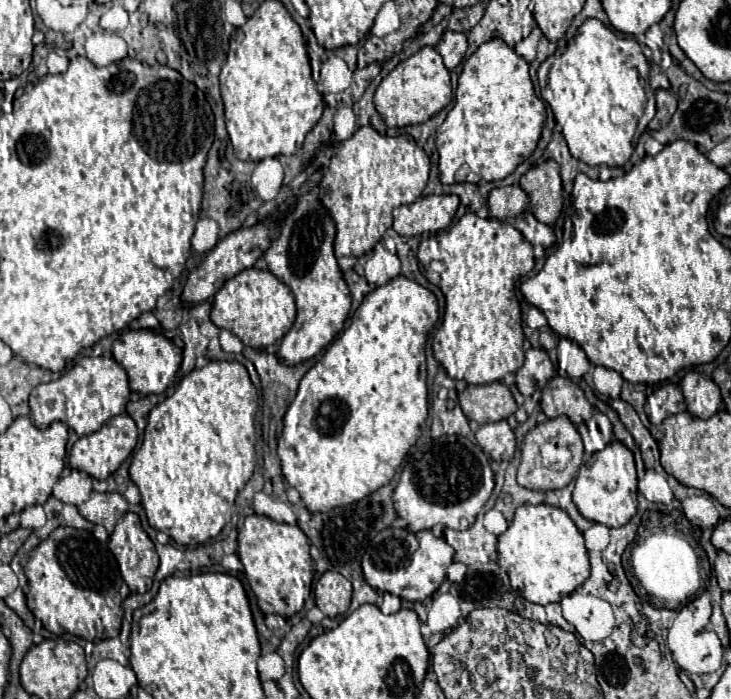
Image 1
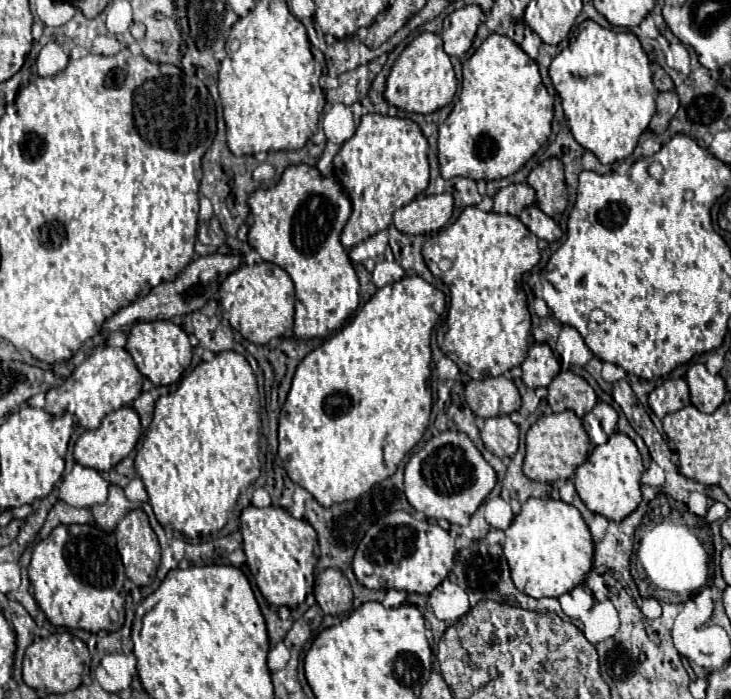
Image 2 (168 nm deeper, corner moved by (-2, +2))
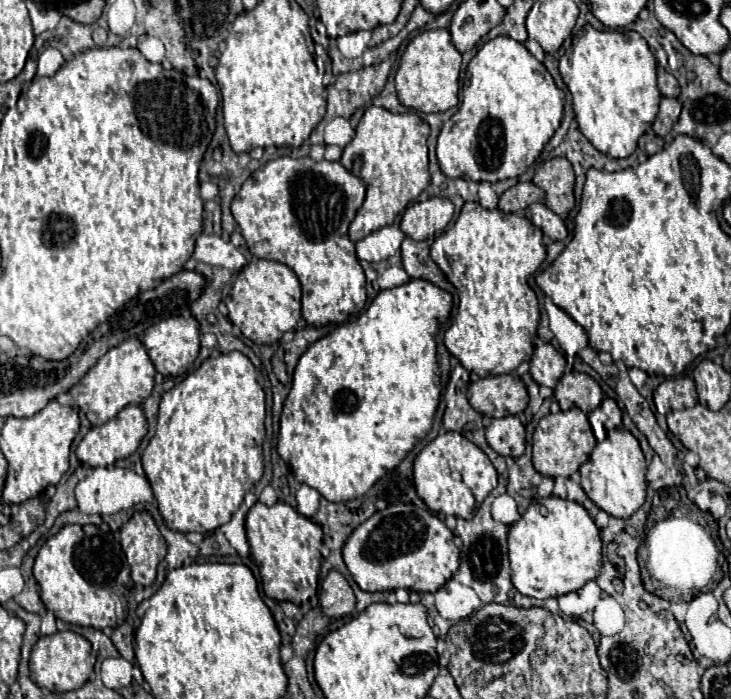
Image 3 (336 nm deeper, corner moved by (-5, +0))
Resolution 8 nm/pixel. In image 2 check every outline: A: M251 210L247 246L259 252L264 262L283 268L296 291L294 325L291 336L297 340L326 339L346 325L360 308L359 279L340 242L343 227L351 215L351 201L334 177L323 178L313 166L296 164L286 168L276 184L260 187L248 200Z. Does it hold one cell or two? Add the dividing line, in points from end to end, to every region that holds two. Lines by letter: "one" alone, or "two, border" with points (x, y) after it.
A: one

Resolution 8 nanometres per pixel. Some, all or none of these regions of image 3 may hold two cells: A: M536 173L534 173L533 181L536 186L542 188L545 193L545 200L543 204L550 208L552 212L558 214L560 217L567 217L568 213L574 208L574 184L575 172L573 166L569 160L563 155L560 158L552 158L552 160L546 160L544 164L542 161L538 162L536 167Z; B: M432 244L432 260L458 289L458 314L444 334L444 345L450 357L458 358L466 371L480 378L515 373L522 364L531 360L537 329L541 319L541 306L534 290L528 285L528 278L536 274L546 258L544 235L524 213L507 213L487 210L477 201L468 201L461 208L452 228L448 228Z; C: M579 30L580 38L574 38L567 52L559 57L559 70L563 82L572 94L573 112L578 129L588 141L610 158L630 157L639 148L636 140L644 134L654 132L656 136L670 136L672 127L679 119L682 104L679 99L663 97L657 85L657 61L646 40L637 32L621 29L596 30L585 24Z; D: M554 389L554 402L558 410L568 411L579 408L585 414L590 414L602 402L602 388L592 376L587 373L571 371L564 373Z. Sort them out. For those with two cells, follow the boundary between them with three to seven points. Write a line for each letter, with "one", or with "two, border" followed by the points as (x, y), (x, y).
A: one
B: one
C: two, border (663, 97), (659, 102), (658, 111), (650, 126), (650, 131)
D: one

